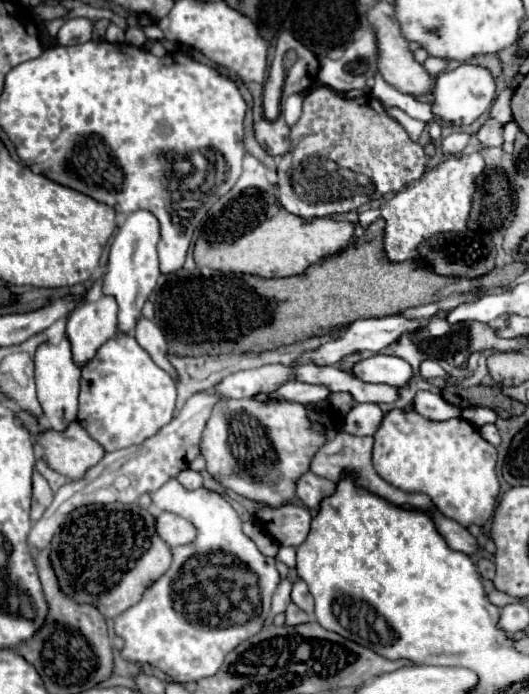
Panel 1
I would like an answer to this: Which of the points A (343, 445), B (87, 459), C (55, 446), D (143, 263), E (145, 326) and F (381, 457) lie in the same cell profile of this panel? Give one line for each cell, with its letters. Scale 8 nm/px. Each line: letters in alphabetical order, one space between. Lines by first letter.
A
B C
D
E
F

